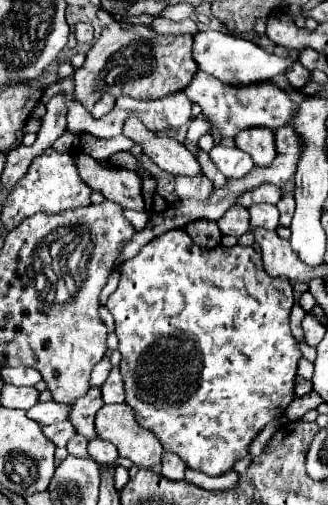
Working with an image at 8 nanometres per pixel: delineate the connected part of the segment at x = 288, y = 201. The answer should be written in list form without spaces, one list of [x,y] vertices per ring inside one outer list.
[[[293,191],[283,193],[281,201],[277,203],[277,209],[279,209],[279,213],[281,213],[279,223],[281,223],[281,225],[285,225],[285,227],[289,227],[289,225],[291,225],[293,211],[295,211],[295,199],[293,199]]]

